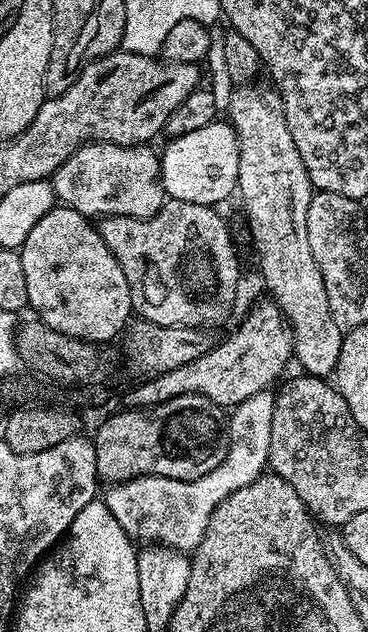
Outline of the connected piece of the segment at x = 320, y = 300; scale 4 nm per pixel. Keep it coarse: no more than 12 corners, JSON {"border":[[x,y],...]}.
{"border":[[274,88],[230,90],[238,196],[293,357],[335,372],[344,330],[309,248],[309,171]]}

